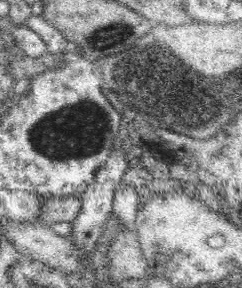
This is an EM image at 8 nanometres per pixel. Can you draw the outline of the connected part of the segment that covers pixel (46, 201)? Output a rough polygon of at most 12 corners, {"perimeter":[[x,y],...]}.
{"perimeter":[[40,196],[40,222],[72,223],[82,211],[75,196]]}

